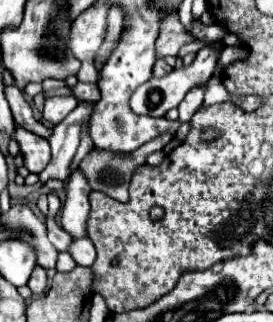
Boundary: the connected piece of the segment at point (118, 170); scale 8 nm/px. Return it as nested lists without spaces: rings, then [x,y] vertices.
[[[168,133],[160,135],[152,141],[148,141],[144,147],[136,149],[132,153],[132,157],[128,157],[128,159],[114,155],[110,151],[94,151],[82,159],[78,169],[88,179],[92,189],[104,191],[106,195],[126,203],[130,175],[136,169],[136,165],[142,165],[150,153],[162,151],[170,141],[172,141],[172,135],[168,135]]]

